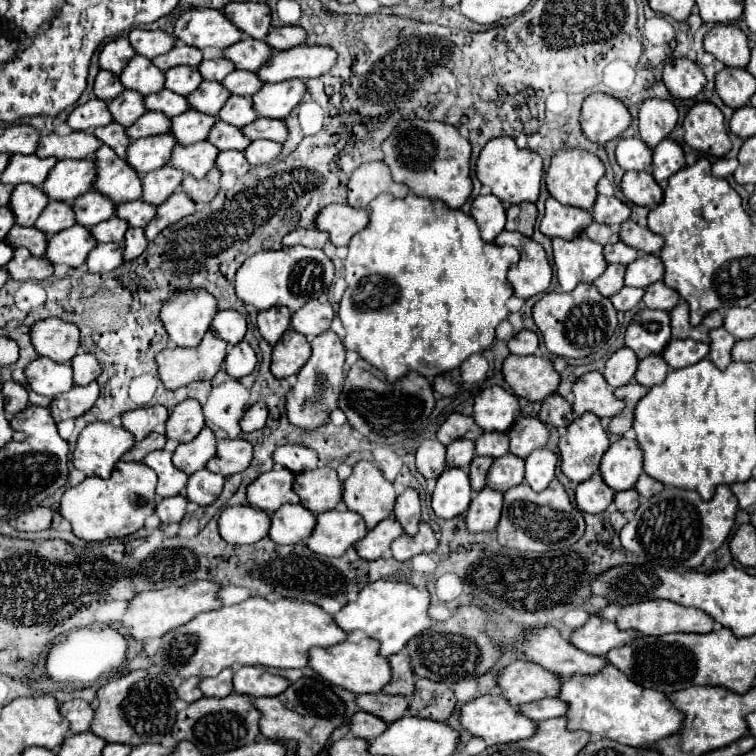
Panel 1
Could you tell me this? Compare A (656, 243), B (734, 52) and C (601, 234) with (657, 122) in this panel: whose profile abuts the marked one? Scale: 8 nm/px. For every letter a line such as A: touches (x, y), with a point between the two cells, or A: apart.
A: apart
B: apart
C: apart

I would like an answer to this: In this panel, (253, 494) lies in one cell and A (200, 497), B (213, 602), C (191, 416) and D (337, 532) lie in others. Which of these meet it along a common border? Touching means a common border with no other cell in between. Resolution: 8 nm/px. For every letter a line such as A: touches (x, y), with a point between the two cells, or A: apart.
A: apart
B: apart
C: apart
D: apart

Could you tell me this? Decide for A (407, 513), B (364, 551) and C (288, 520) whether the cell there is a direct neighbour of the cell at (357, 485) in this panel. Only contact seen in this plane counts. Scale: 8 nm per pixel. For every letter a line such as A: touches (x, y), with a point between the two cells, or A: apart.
A: touches (393, 505)
B: touches (379, 522)
C: apart

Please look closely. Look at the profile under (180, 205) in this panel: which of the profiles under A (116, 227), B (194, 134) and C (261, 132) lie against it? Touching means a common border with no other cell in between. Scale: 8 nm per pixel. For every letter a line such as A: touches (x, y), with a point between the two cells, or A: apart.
A: apart
B: apart
C: apart

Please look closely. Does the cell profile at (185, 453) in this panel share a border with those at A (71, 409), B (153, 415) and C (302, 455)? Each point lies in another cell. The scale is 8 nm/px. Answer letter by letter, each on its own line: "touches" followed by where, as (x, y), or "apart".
A: apart
B: apart
C: apart

